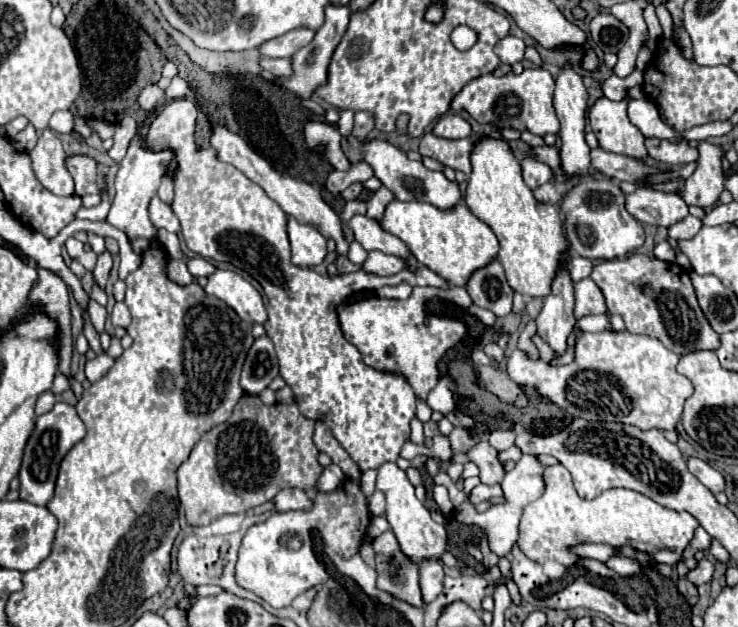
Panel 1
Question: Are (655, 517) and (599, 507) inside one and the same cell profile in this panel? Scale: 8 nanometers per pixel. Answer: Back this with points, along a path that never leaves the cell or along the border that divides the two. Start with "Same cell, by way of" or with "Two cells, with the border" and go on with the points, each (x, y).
Same cell, by way of (625, 517)

